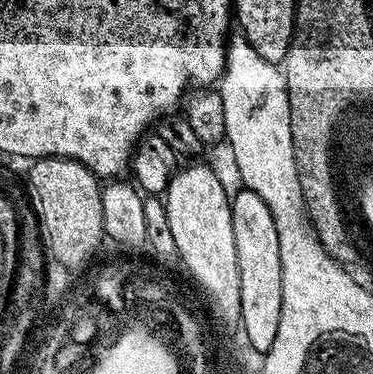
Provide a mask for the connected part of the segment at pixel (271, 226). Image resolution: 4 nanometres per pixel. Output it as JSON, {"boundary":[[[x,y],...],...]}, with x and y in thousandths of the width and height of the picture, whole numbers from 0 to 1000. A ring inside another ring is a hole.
{"boundary":[[[660,505],[617,524],[619,578],[625,580],[625,655],[635,655],[635,719],[646,730],[646,837],[638,861],[660,882],[678,930],[713,944],[743,901],[743,869],[753,869],[753,666],[743,644],[743,602],[721,548],[689,527],[689,516]]]}

